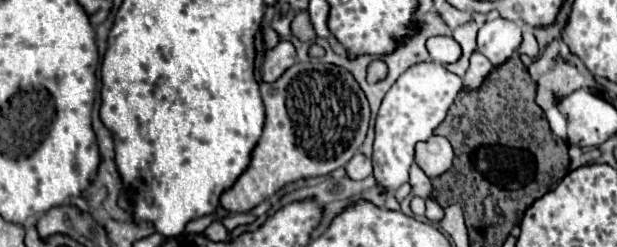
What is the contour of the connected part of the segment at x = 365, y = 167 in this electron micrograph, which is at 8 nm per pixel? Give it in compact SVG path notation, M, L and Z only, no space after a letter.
M356 153L346 165L346 175L350 179L366 179L368 175L372 175L372 161L362 153Z

